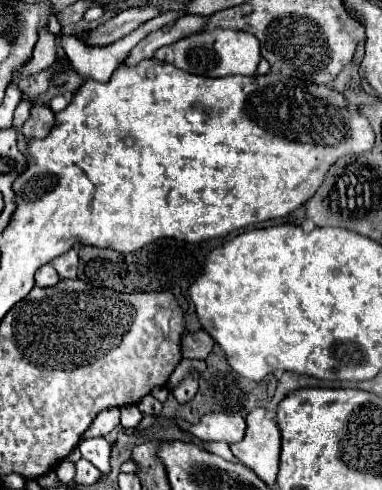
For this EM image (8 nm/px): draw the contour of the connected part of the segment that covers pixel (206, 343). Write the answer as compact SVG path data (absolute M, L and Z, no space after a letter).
M194 331L186 333L182 337L182 357L184 359L206 359L208 353L212 351L212 337L206 331Z

